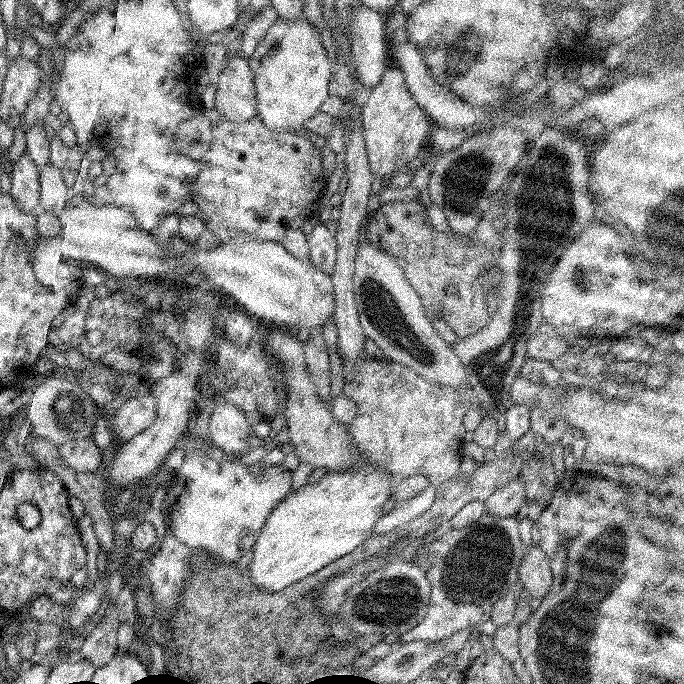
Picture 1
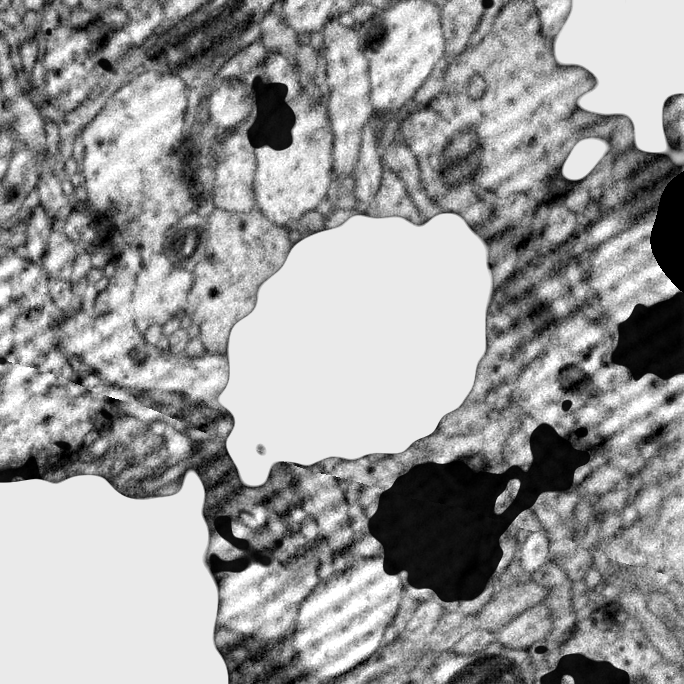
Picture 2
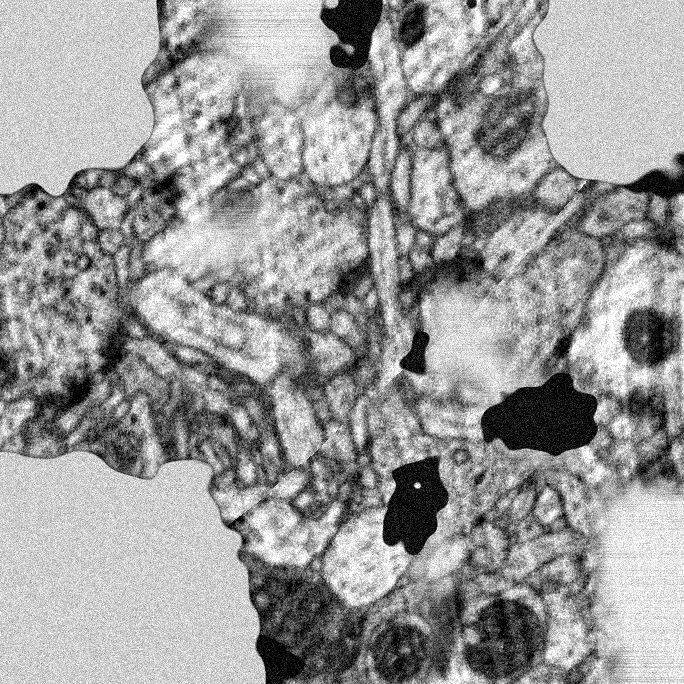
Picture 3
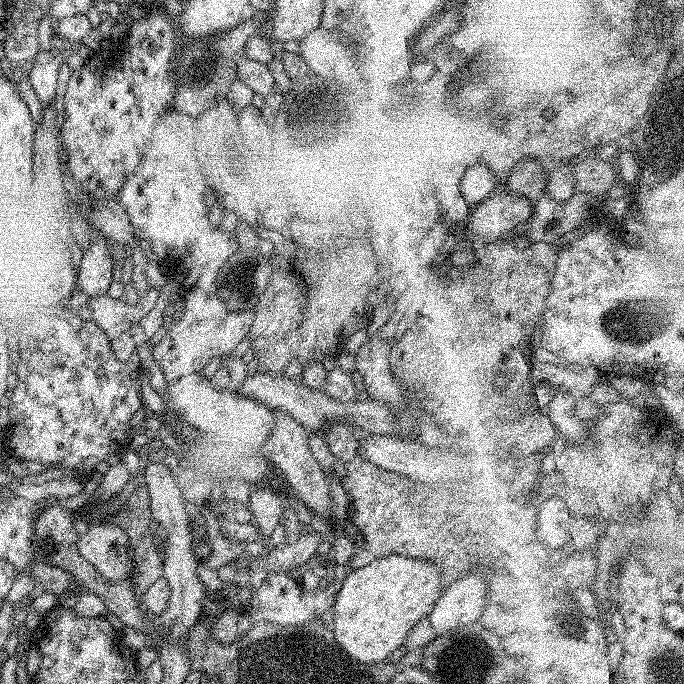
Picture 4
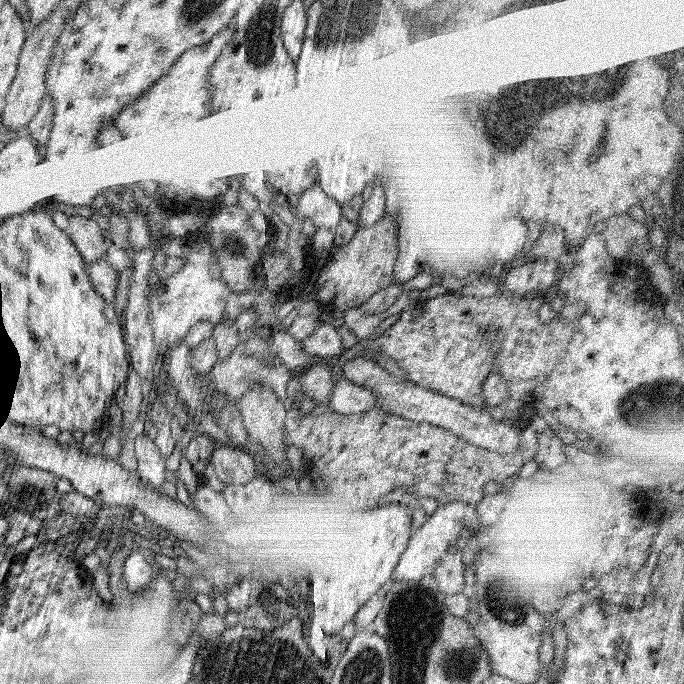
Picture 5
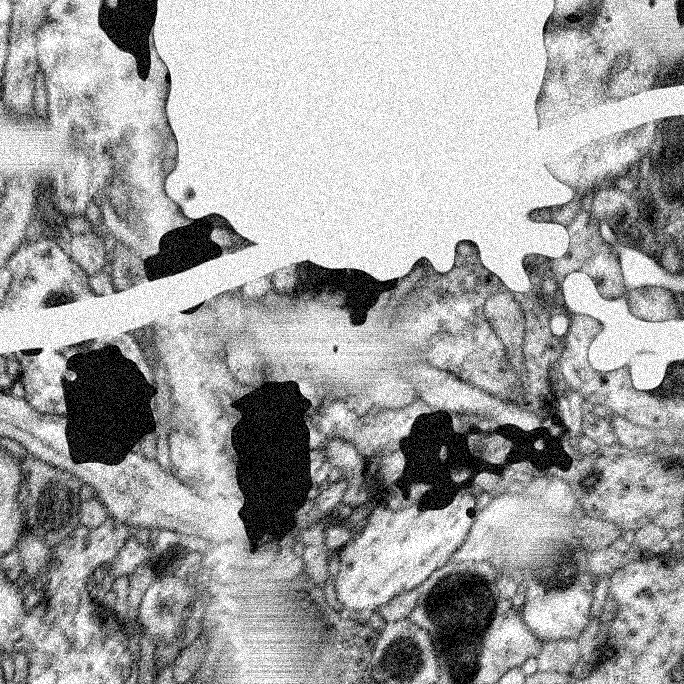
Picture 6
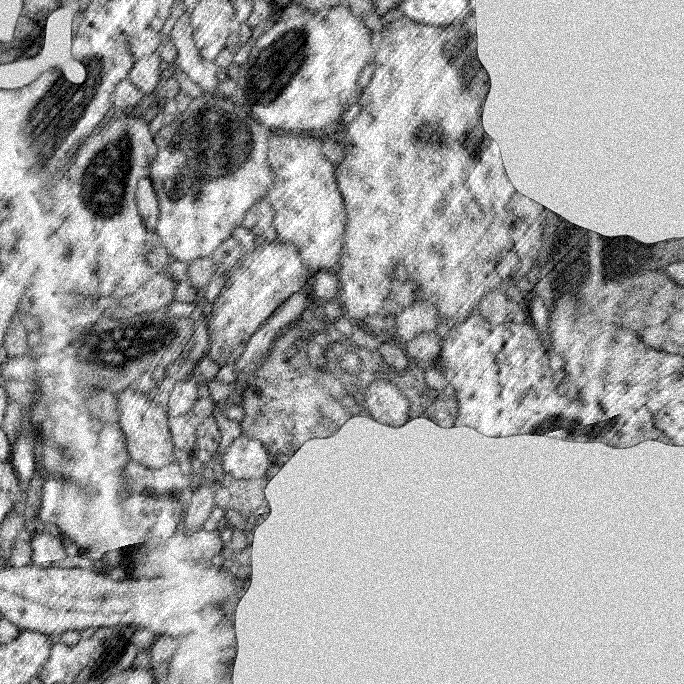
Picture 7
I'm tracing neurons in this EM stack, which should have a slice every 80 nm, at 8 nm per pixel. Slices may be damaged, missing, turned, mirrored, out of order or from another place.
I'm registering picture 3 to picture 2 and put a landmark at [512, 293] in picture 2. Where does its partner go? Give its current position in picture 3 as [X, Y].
[584, 231]

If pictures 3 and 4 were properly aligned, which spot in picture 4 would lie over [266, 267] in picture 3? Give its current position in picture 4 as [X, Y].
[273, 341]

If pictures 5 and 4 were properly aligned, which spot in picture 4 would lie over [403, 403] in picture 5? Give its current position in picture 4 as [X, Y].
[426, 451]

